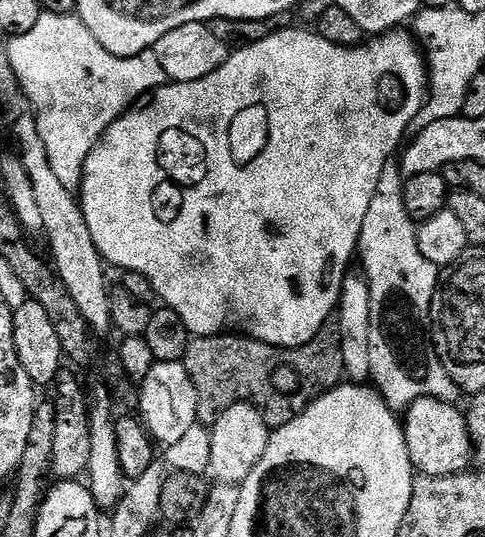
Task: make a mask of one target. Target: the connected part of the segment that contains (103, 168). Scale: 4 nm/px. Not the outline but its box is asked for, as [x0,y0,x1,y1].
[77,26,429,348]

